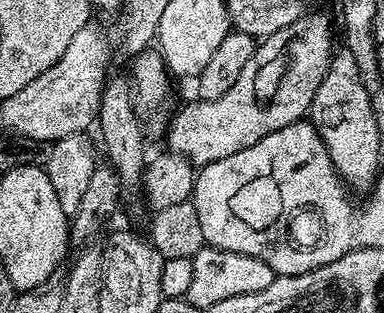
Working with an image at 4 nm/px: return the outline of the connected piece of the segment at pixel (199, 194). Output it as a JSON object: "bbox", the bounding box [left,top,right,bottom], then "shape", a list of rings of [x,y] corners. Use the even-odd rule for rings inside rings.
{"bbox":[192,120,359,276],"shape":[[[299,120],[287,126],[271,129],[263,138],[256,140],[256,144],[252,144],[240,152],[232,152],[232,156],[224,156],[224,160],[216,160],[201,167],[194,179],[192,201],[196,208],[196,216],[200,216],[200,232],[204,232],[207,246],[215,246],[217,250],[240,252],[244,256],[256,256],[256,260],[264,260],[264,264],[268,264],[268,268],[272,268],[275,275],[285,276],[288,274],[307,274],[309,270],[315,270],[324,264],[332,264],[332,260],[340,260],[340,256],[344,256],[359,245],[358,214],[354,211],[353,204],[346,199],[345,193],[347,194],[344,183],[334,170],[334,165],[320,140],[318,130],[309,120]]]}

